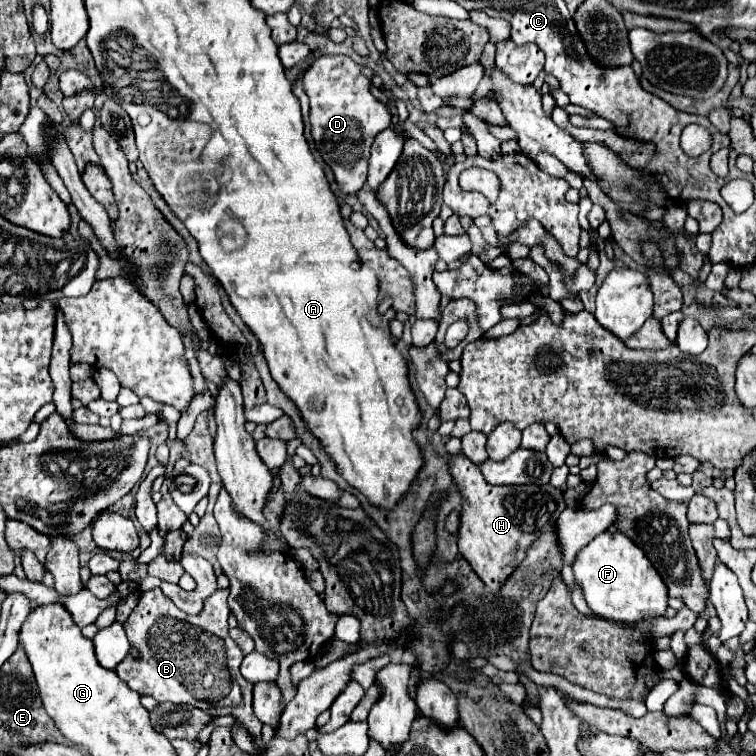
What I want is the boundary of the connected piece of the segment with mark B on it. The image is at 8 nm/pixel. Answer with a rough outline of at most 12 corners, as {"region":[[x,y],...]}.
{"region":[[227,589],[187,615],[141,593],[141,659],[117,675],[159,703],[233,715],[263,751],[253,683],[227,633]]}

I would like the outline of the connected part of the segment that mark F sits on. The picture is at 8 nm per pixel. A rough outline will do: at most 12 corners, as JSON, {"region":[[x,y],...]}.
{"region":[[621,531],[573,559],[587,605],[605,619],[661,617],[667,589]]}

